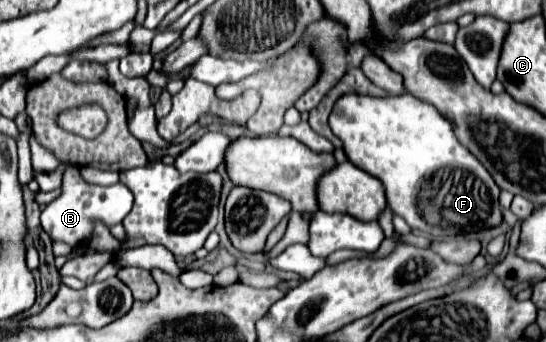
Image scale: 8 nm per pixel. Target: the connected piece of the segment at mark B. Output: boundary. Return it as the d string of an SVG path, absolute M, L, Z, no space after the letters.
M77 166L67 168L61 188L63 188L63 194L57 200L53 200L51 204L47 204L45 210L41 212L41 226L53 240L61 240L73 248L87 242L95 220L103 220L107 226L119 224L119 222L123 222L123 218L129 214L129 210L133 206L133 194L127 186L123 186L121 182L113 184L113 186L87 184L81 178Z

